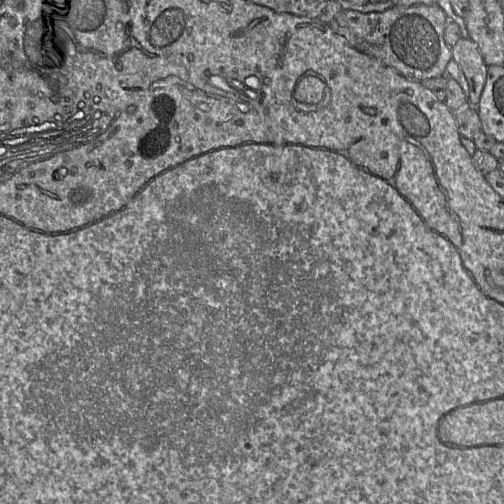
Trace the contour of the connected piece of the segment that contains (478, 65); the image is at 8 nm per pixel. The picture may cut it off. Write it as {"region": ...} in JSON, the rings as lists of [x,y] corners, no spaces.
{"region":[[[459,39],[451,48],[452,60],[461,68],[468,82],[468,105],[476,107],[483,91],[488,65],[478,45],[471,39]]]}

